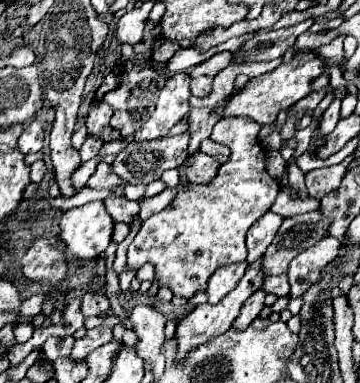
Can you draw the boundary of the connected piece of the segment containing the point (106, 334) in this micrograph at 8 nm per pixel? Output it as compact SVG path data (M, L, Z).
M97 326L93 330L87 330L87 334L81 340L75 340L75 346L71 350L71 358L85 360L89 352L111 342L111 338L113 338L113 328L109 328L109 326Z

